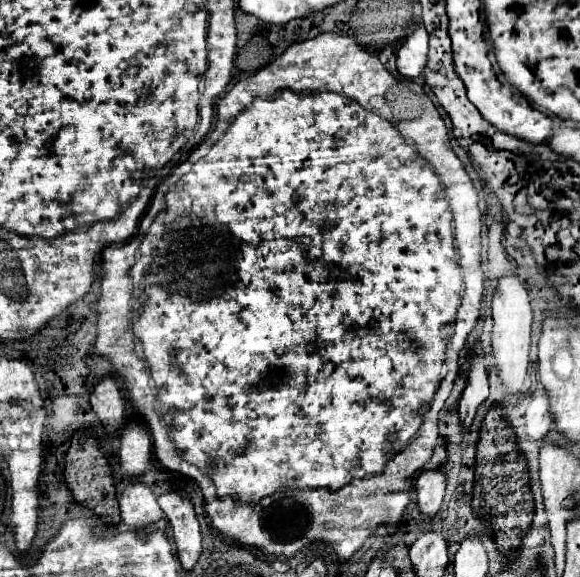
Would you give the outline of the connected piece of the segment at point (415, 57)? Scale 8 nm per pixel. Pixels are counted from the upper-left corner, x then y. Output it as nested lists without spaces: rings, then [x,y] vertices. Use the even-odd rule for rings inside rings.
[[[418,28],[412,32],[398,50],[398,72],[406,78],[418,78],[424,74],[428,62],[428,32]]]

